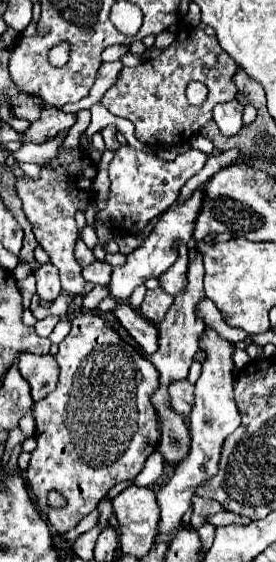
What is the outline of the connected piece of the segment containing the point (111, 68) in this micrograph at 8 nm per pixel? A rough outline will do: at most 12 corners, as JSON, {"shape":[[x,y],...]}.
{"shape":[[103,62],[89,96],[65,104],[65,112],[91,108],[113,86],[121,62]]}

